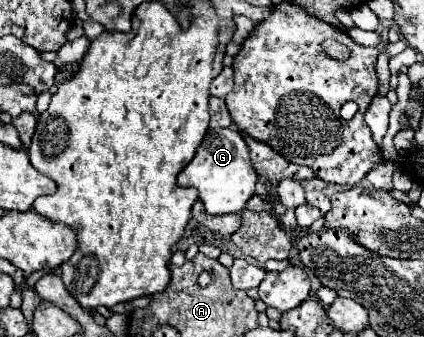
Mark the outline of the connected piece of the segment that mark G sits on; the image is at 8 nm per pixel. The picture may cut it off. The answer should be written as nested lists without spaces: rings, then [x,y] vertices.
[[[226,127],[226,129],[216,129],[216,131],[210,129],[206,133],[194,159],[180,171],[178,185],[196,187],[198,197],[210,215],[228,215],[228,213],[242,211],[242,207],[254,195],[256,179],[258,175],[250,163],[248,145],[244,143],[242,135],[236,129]]]

